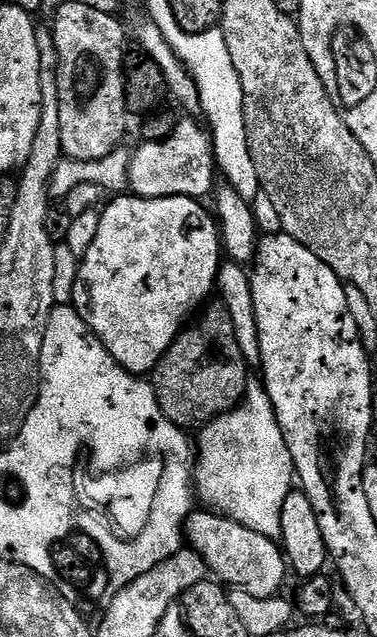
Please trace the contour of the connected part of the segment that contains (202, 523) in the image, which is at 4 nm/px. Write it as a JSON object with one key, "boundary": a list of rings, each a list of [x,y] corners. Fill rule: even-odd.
{"boundary":[[[194,512],[189,515],[189,519],[185,522],[185,536],[188,545],[205,561],[208,573],[226,587],[248,592],[250,596],[274,597],[280,591],[277,589],[285,582],[285,574],[287,575],[287,563],[282,547],[272,538],[259,536],[259,532],[251,532],[251,528],[243,528],[243,524],[235,520],[222,518],[216,512],[204,513]]]}

